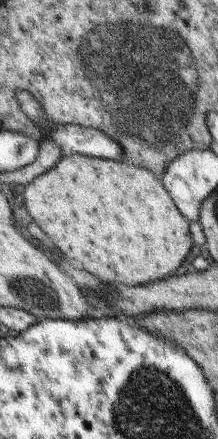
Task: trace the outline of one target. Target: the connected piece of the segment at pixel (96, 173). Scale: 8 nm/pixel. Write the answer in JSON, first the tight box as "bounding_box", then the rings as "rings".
{"bounding_box":[25,153,192,286],"rings":[[[80,153],[65,155],[56,168],[27,185],[25,197],[35,222],[53,240],[56,248],[76,264],[82,262],[81,266],[105,283],[138,286],[151,284],[154,280],[163,281],[178,270],[192,250],[188,221],[180,214],[160,180],[139,163],[102,160]]]}

